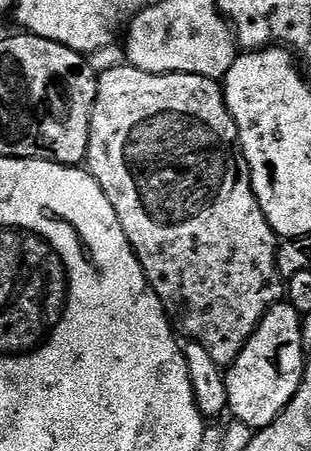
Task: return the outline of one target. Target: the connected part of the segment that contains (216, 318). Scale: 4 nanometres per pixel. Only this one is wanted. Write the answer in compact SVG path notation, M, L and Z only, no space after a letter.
M124 63L121 67L113 67L113 71L98 74L98 78L99 86L91 116L85 168L101 187L101 191L105 191L105 199L113 203L113 211L117 211L117 219L121 219L121 227L135 249L135 258L141 263L147 282L159 296L159 301L163 304L163 312L170 317L172 326L187 341L201 343L201 347L209 351L209 356L217 364L229 367L235 362L237 355L241 355L245 343L255 333L255 328L259 326L263 316L274 305L280 304L285 293L285 281L280 277L277 267L280 238L275 236L269 219L265 219L265 211L261 211L261 203L251 186L251 173L247 169L246 161L243 160L242 152L237 148L239 128L236 127L233 115L223 98L222 84L201 75L141 71L129 63Z

